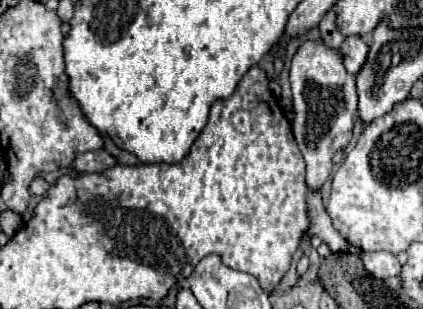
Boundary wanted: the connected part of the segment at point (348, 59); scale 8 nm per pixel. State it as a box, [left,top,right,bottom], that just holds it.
[338,35,368,75]

